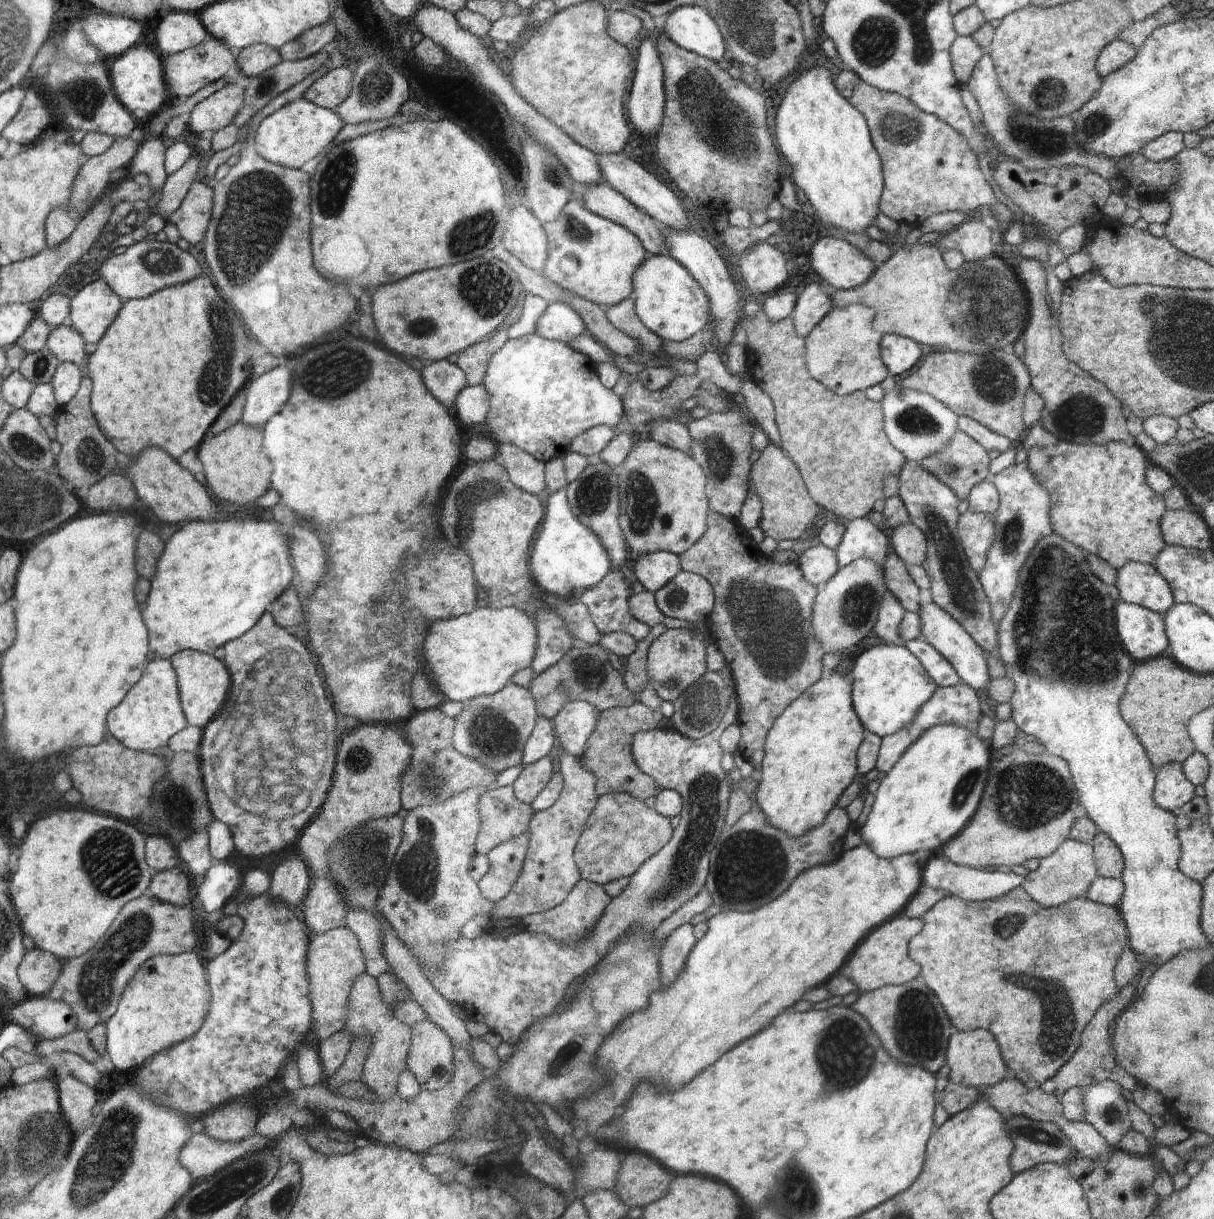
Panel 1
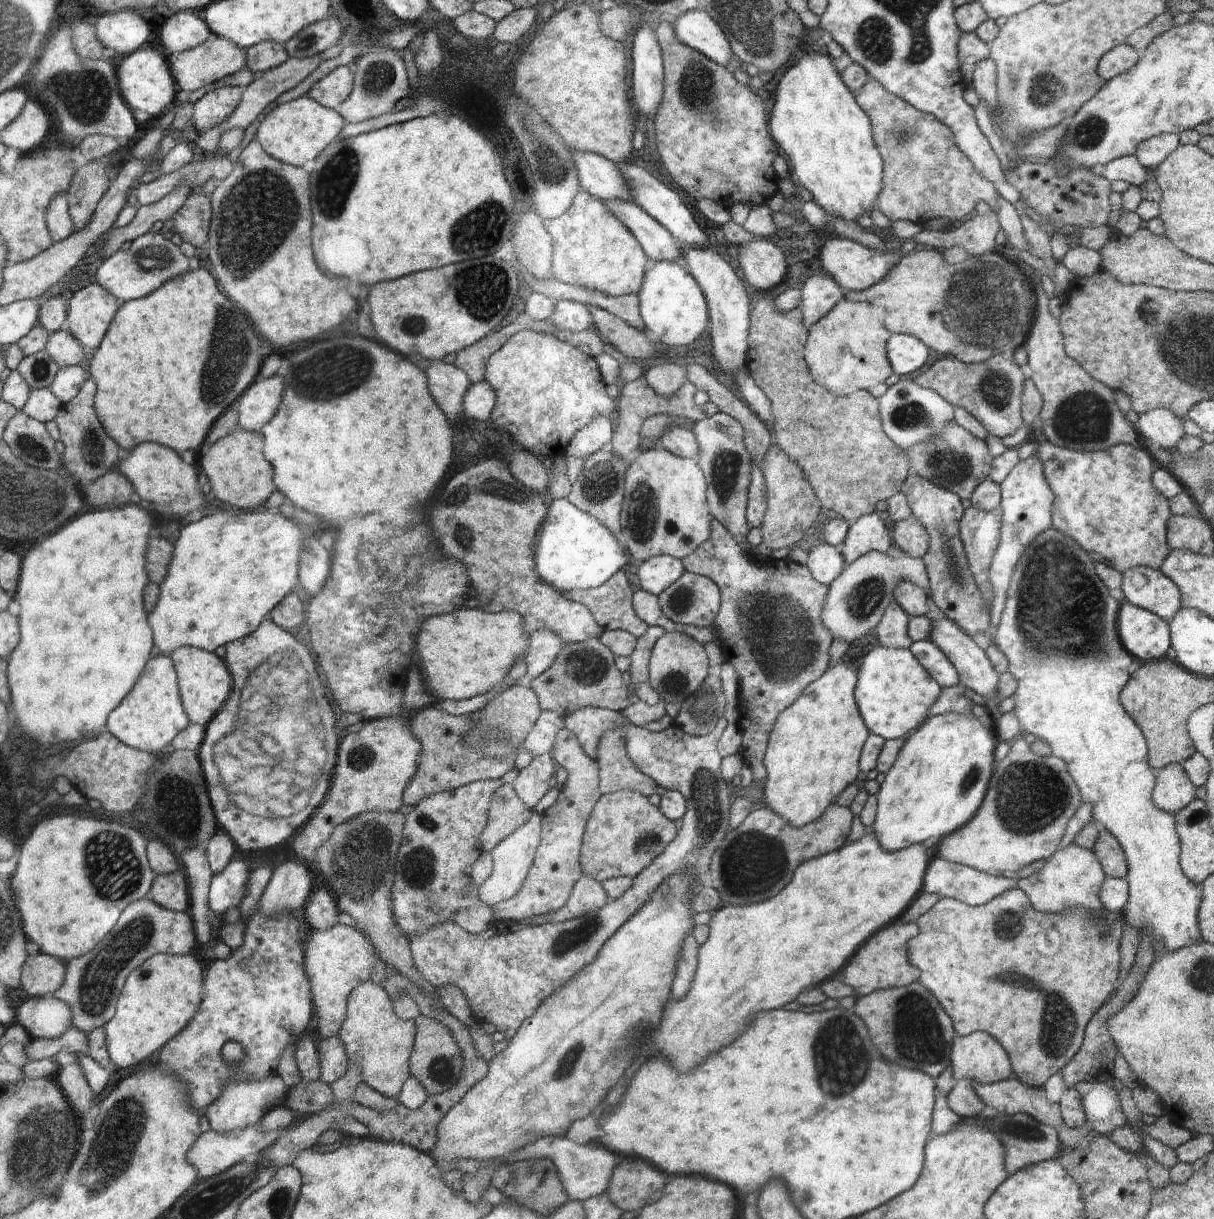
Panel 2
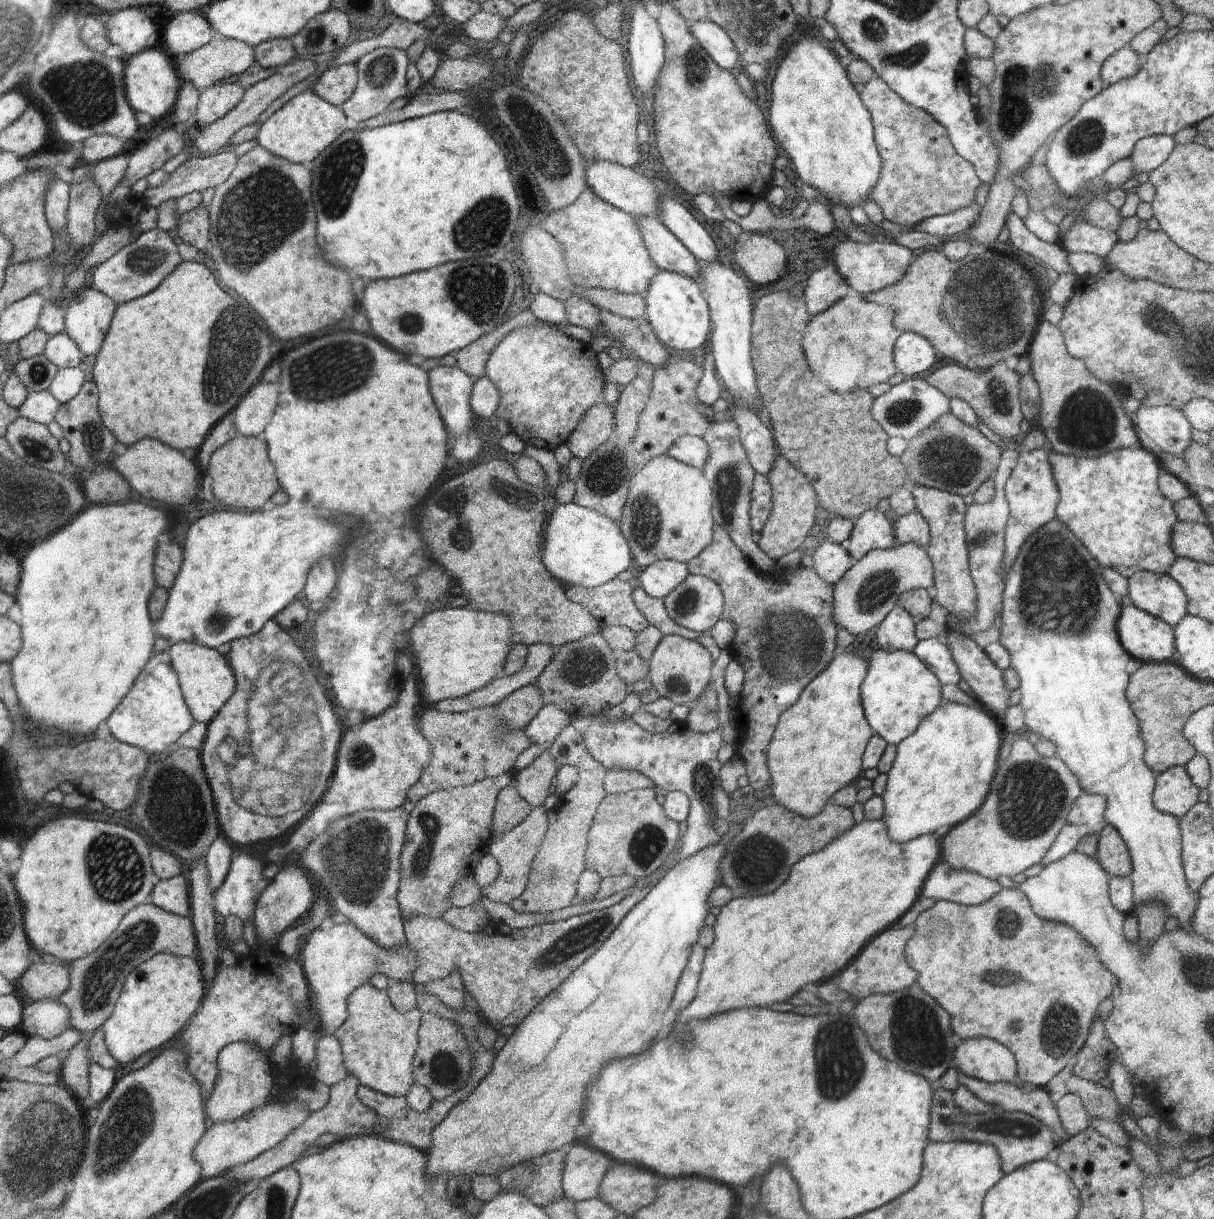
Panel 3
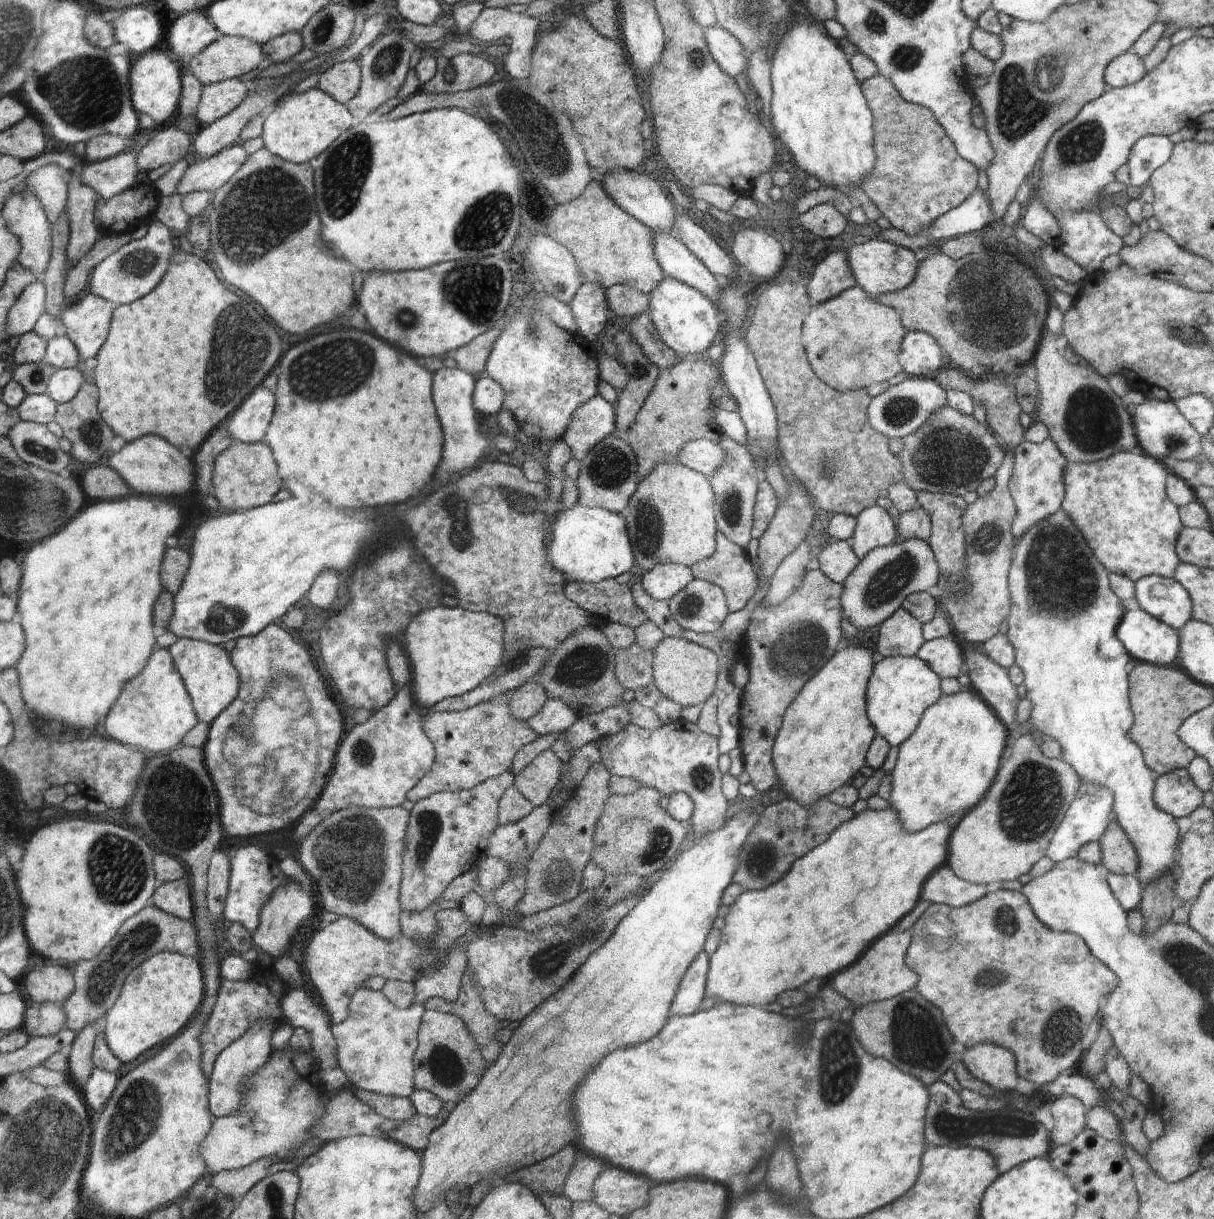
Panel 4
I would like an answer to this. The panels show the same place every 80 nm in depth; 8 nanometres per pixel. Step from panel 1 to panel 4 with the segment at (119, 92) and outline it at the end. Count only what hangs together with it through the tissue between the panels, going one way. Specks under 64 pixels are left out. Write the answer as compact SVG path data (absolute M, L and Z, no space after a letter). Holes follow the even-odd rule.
M162 49L145 52L137 57L134 70L131 72L131 81L133 104L142 114L148 114L158 126L174 114L176 106L179 106L178 98L181 98L183 86L180 86L180 70L168 56L162 54Z

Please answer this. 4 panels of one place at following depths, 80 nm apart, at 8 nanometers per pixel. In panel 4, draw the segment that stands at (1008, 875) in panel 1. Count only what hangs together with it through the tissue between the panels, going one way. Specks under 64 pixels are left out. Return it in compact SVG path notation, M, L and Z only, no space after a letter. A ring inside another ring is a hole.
M947 864L928 878L924 900L961 907L980 900L992 887L960 878Z

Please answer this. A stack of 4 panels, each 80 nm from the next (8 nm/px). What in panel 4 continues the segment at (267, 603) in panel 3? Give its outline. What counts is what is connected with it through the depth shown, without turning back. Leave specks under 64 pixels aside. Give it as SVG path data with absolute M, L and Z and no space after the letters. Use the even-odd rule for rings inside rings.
M288 498L288 500L282 500L282 502L265 504L260 508L251 508L247 511L230 511L229 513L220 514L207 518L204 520L204 524L200 524L196 528L196 534L194 534L194 542L192 544L192 572L190 568L184 578L184 584L180 591L173 595L173 613L168 621L166 630L169 630L177 636L178 639L186 637L187 639L198 639L199 641L206 641L213 645L220 645L221 647L228 642L228 640L236 640L242 636L256 636L259 632L262 632L264 628L268 627L274 622L279 622L281 616L284 616L290 611L290 606L296 604L306 592L308 588L313 586L314 578L322 572L322 570L336 570L336 572L342 572L342 570L348 570L354 560L358 558L358 554L362 554L372 538L380 536L380 532L384 530L384 526L378 522L376 518L376 512L374 510L354 510L354 512L348 512L348 510L340 510L338 508L338 514L336 514L336 508L334 506L328 506L326 502L320 502L316 508L310 508L310 510L304 510L300 508L298 500L296 498Z

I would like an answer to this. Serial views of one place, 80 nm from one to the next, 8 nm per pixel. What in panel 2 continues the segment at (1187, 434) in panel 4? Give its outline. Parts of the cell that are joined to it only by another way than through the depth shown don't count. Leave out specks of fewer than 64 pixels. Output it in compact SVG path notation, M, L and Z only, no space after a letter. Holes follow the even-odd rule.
M1150 409L1132 418L1132 424L1141 438L1171 452L1185 435L1183 422L1183 419L1166 409Z

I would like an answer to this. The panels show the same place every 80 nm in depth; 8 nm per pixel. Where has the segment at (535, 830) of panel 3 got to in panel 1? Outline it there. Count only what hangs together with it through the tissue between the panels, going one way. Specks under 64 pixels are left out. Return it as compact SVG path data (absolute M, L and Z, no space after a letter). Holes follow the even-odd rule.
M529 830L487 852L490 870L477 882L484 898L499 902L509 894L520 874L527 853L528 841Z

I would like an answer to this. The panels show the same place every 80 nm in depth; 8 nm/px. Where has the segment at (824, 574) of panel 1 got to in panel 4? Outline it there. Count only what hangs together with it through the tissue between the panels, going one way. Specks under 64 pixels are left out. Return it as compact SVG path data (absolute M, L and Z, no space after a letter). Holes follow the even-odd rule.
M838 540L827 545L825 548L816 552L819 560L819 569L835 583L844 582L844 579L850 576L851 572L860 564L856 552L848 541Z

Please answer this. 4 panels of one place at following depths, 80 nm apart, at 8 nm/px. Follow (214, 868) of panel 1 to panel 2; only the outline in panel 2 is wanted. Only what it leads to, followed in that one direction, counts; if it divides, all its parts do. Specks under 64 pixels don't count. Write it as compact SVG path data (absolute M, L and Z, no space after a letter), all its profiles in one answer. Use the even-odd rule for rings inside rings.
M231 860L219 873L213 874L207 898L212 912L223 914L231 906L236 906L244 894L248 880L248 868L240 860Z

